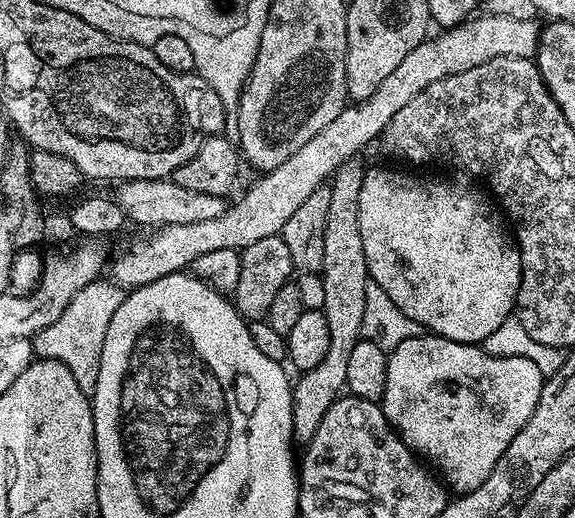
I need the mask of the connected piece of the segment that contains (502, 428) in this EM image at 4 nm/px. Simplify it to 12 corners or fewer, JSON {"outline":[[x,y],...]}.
{"outline":[[447,335],[388,354],[379,404],[475,491],[540,397],[528,359]]}

